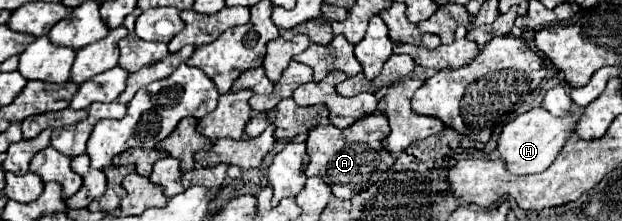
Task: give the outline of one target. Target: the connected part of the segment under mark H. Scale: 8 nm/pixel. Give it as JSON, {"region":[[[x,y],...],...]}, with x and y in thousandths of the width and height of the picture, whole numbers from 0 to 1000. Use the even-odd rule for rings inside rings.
{"region":[[[924,480],[924,516],[918,516],[915,543],[895,543],[876,489],[857,489],[844,516],[834,516],[828,543],[809,570],[805,615],[799,633],[799,688],[822,787],[834,787],[834,796],[867,787],[889,742],[892,706],[902,688],[905,652],[915,633],[928,543],[931,543],[928,480]]]}

